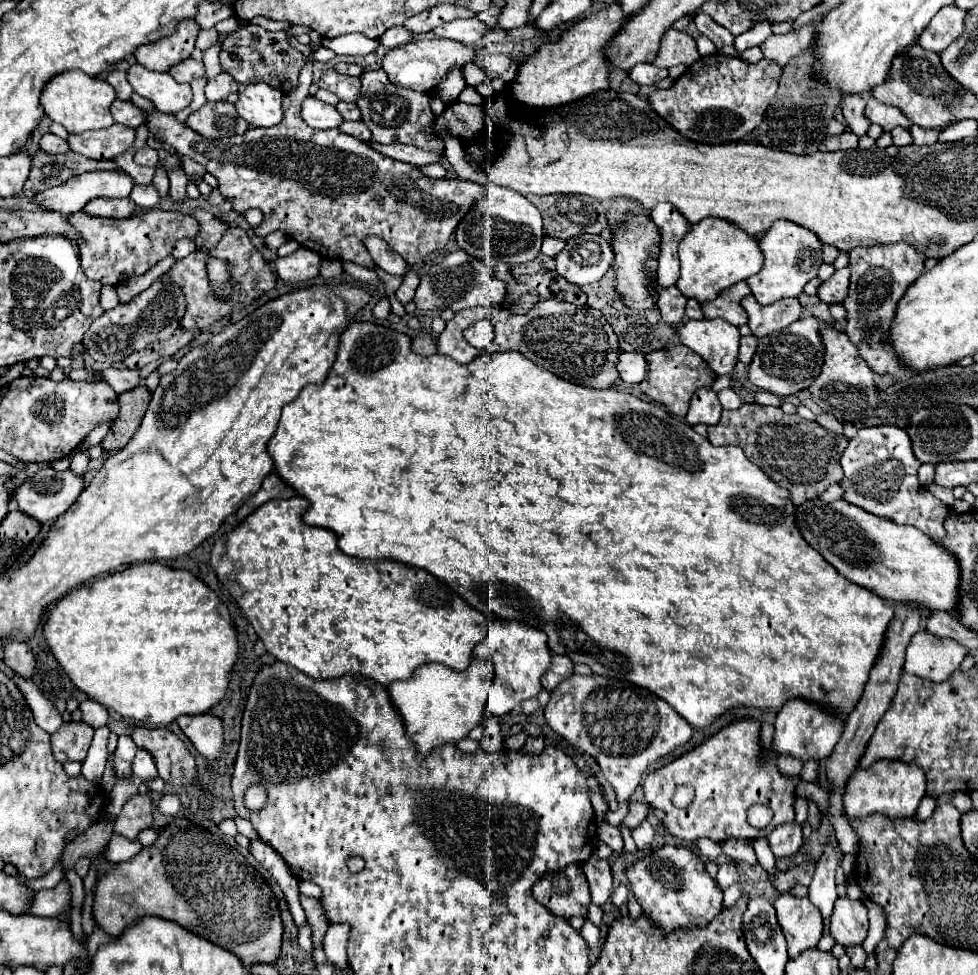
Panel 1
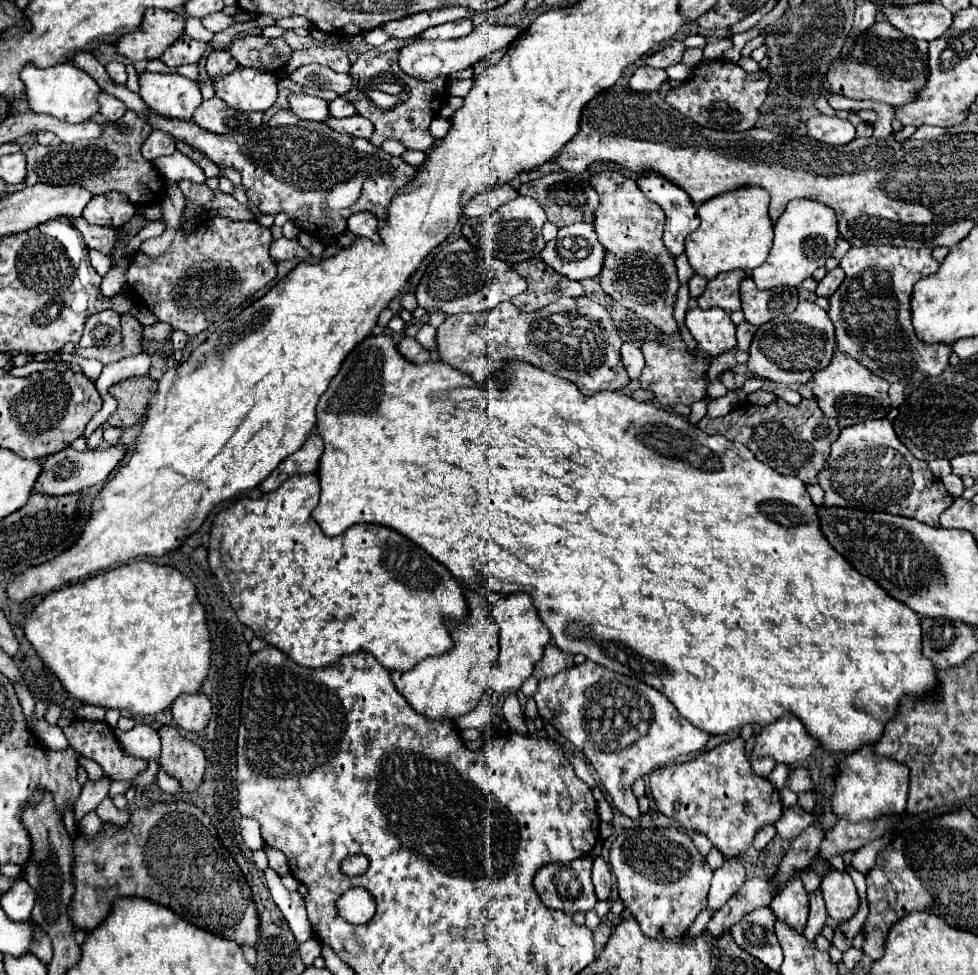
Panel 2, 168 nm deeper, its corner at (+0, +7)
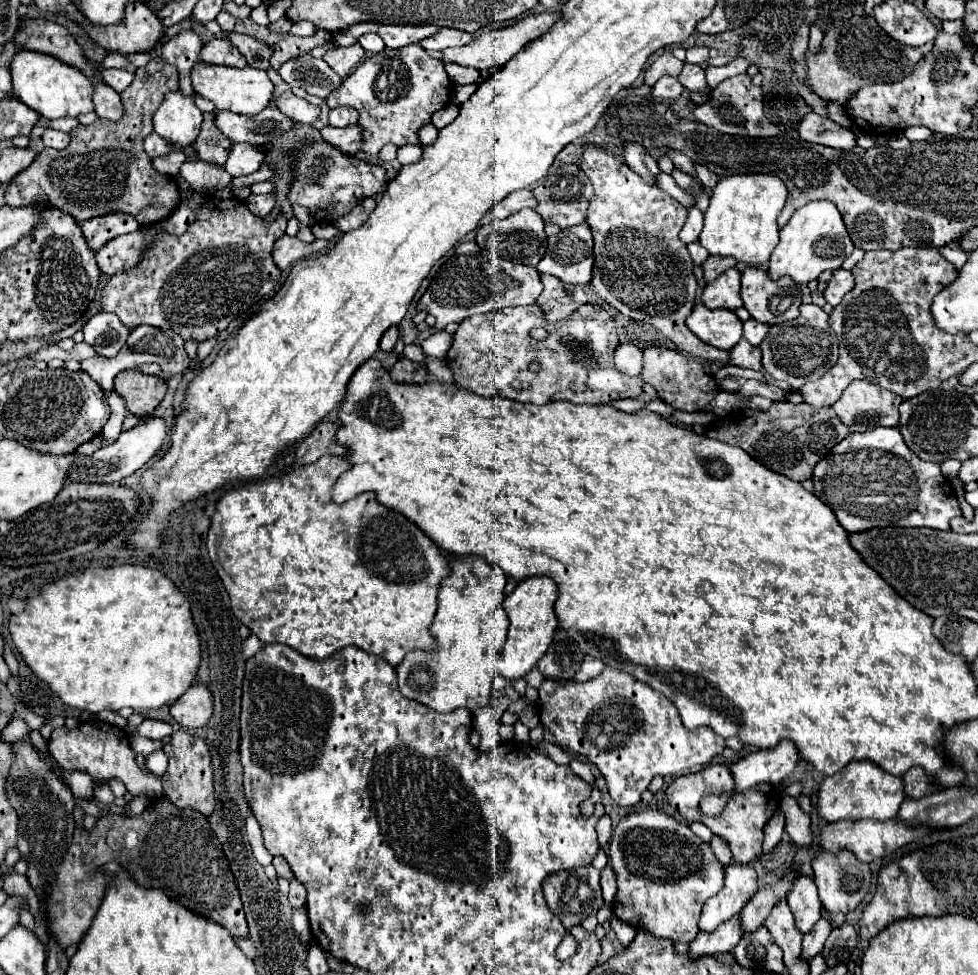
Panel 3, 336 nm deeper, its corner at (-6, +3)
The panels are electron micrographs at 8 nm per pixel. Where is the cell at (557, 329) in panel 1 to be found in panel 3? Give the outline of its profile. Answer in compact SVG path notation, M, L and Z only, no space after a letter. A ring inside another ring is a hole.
M584 304L576 308L564 322L546 324L542 320L542 312L538 306L516 306L502 308L498 312L470 316L460 322L454 332L452 346L446 356L446 364L454 374L454 382L478 396L504 396L516 402L530 404L548 404L556 400L566 400L572 404L612 404L620 398L638 398L642 392L642 378L630 378L622 374L614 364L614 348L618 348L620 340L616 334L614 318L602 308L594 304ZM532 328L548 330L544 340L534 340L530 336ZM538 362L540 368L534 372L530 364Z

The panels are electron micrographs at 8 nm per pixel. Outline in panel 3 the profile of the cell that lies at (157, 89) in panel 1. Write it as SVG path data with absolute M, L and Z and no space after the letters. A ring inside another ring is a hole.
M182 90L168 92L164 96L162 106L154 114L154 132L160 134L162 138L170 140L172 144L176 144L176 148L190 146L200 132L200 124L202 124L202 112L194 104L194 96L186 96Z

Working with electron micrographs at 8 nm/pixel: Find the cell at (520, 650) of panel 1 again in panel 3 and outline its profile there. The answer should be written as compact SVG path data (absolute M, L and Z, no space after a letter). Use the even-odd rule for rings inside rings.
M534 576L534 578L522 580L516 586L516 590L504 600L504 610L510 618L510 628L508 628L508 638L502 650L502 660L498 662L498 672L508 682L524 678L538 664L538 660L546 654L552 642L552 636L558 628L558 620L554 616L556 596L558 596L558 590L552 578Z

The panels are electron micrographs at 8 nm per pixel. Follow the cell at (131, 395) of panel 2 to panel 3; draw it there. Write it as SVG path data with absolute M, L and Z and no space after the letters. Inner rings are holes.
M124 370L116 376L114 390L126 398L128 412L142 420L154 412L168 388L158 376L148 376L138 370Z

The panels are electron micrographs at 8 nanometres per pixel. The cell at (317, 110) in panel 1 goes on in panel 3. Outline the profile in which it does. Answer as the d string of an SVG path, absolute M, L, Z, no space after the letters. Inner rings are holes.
M284 92L278 100L276 106L280 112L284 112L288 118L292 118L294 122L302 122L302 124L314 124L320 118L320 106L314 106L298 96L294 96L292 92Z

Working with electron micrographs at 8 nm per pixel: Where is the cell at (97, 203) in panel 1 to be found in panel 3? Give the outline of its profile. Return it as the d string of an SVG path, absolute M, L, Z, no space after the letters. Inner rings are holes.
M112 212L110 216L98 216L94 220L86 220L82 224L82 232L84 238L88 242L88 246L96 252L102 244L106 244L108 240L120 236L120 234L130 234L136 232L140 228L140 224L134 220L134 216L126 214L126 212Z

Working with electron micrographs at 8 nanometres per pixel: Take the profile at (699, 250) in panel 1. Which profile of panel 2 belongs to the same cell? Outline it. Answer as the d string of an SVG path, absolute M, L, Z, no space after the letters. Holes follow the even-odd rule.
M746 184L732 192L722 192L716 198L710 198L706 204L698 206L700 226L686 238L686 256L694 272L706 276L708 280L716 278L720 272L734 268L754 270L758 268L772 248L772 220L768 216L770 196L764 188Z

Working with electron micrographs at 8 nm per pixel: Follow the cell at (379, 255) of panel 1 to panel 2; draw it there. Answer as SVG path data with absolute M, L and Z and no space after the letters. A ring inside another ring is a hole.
M356 212L348 218L348 230L356 236L364 236L376 242L378 240L376 228L378 228L378 220L372 212Z

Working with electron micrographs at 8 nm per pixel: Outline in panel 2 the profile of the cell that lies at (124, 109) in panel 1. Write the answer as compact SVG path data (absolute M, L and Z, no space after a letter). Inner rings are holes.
M100 92L98 104L100 104L100 114L102 114L108 122L120 120L120 118L124 116L124 112L126 112L126 106L124 106L118 98L114 98L112 94L106 94L106 92Z

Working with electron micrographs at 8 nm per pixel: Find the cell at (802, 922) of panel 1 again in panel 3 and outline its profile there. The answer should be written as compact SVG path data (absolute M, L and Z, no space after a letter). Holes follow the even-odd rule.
M800 876L794 880L792 890L786 896L786 902L796 918L796 926L800 932L810 932L812 926L820 920L822 902L816 892L816 884L810 876Z

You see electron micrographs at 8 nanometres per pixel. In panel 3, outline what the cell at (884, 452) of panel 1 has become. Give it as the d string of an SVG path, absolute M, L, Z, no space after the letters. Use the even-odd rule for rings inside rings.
M874 428L870 432L848 434L826 458L822 458L814 468L814 494L826 502L826 506L836 514L838 522L848 532L862 532L868 528L882 526L928 526L936 530L950 530L948 522L960 516L960 504L956 496L946 496L946 478L940 466L934 462L920 460L902 440L896 428Z

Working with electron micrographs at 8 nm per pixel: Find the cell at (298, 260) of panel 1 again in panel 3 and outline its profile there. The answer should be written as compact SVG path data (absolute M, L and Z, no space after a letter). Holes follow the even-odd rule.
M282 236L276 244L274 244L274 252L272 258L276 262L276 266L280 270L286 270L288 266L292 266L294 262L302 260L302 258L310 258L318 252L322 252L328 246L326 240L314 240L312 244L306 244L298 238L290 238L290 236Z

